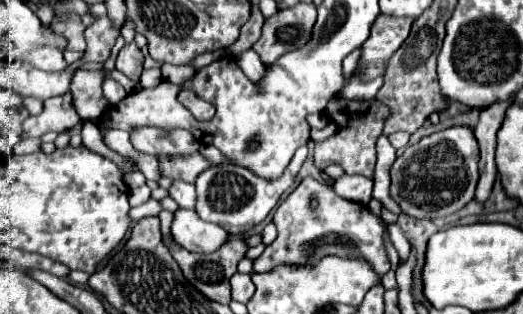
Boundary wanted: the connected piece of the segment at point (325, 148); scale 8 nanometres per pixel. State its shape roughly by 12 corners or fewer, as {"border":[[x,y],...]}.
{"border":[[377,101],[349,105],[351,121],[315,145],[314,163],[335,179],[371,179],[375,141],[387,109]]}

